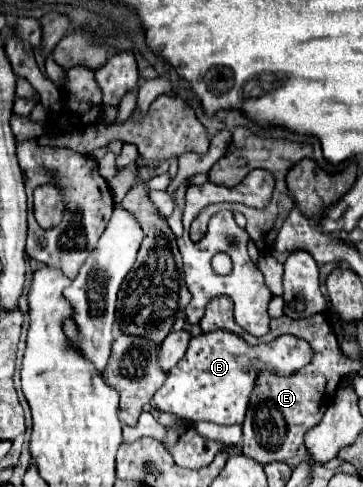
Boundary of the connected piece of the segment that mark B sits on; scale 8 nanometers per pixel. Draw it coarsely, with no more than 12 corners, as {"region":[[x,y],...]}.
{"region":[[295,336],[189,342],[155,392],[161,412],[243,424],[257,372],[311,362]]}

